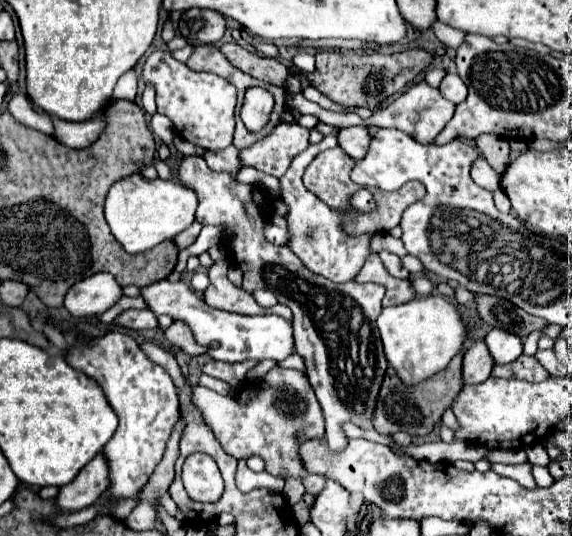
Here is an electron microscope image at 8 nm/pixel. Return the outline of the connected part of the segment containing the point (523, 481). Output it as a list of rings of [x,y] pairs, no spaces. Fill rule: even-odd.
[[[522,463],[522,465],[492,465],[492,471],[496,471],[502,477],[510,477],[514,481],[518,481],[522,487],[526,489],[536,489],[536,481],[532,477],[532,465],[530,463]]]

